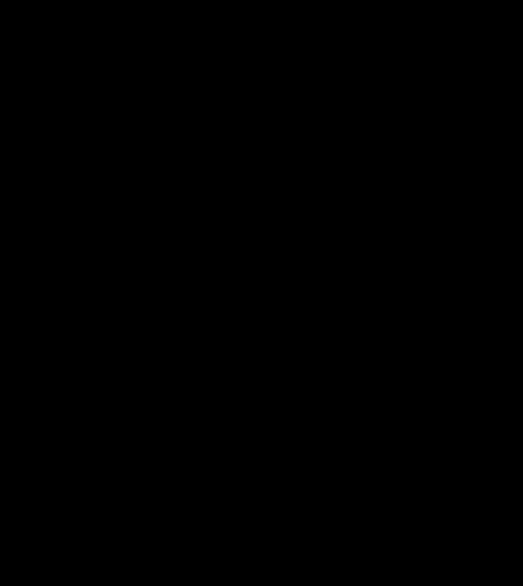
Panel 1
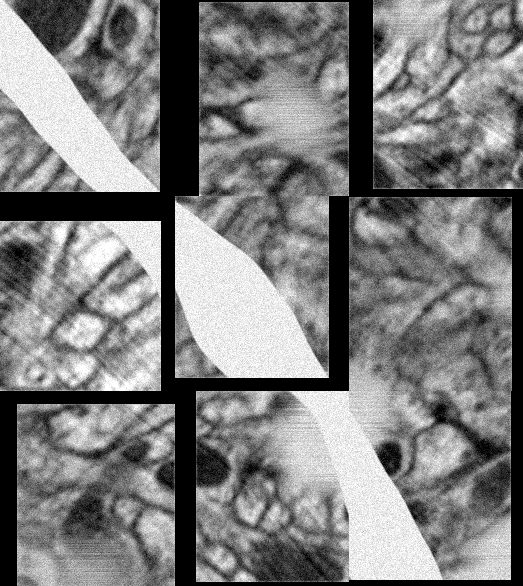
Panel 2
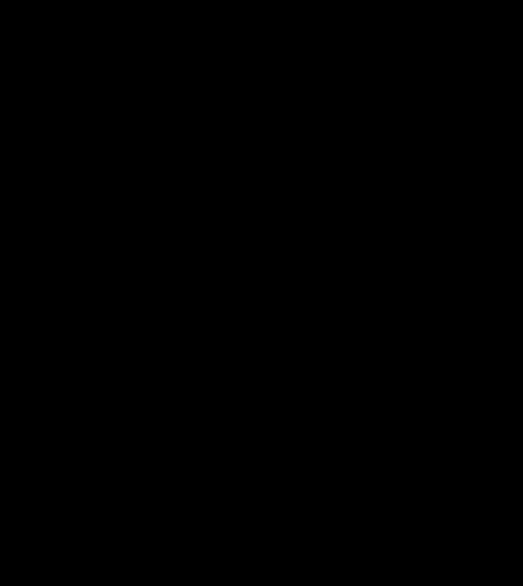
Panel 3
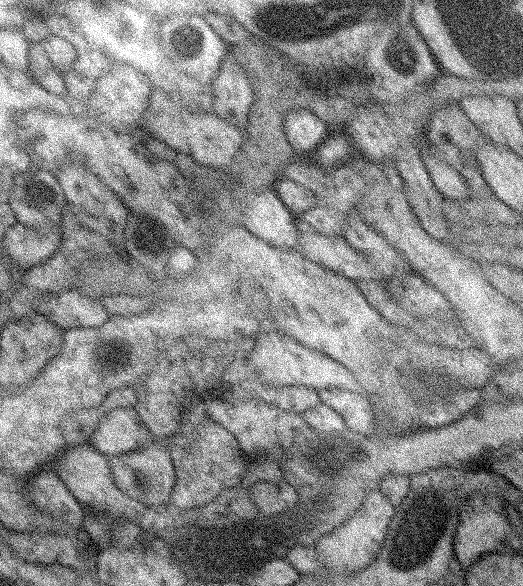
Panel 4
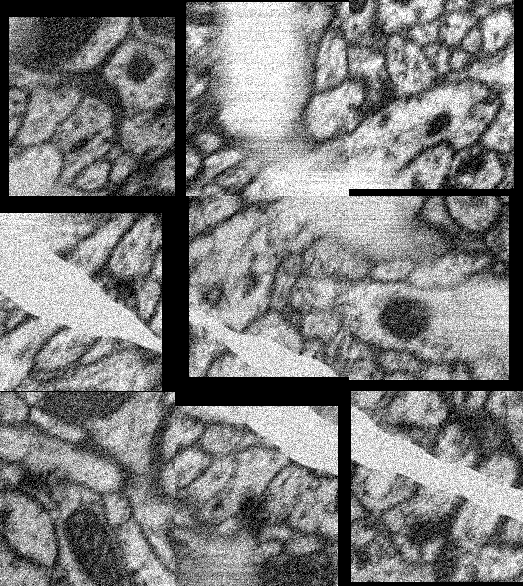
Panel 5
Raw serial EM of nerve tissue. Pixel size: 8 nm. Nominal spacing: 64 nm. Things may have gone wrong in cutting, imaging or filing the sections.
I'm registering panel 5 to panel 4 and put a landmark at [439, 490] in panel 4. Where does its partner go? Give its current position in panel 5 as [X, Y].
[72, 503]

